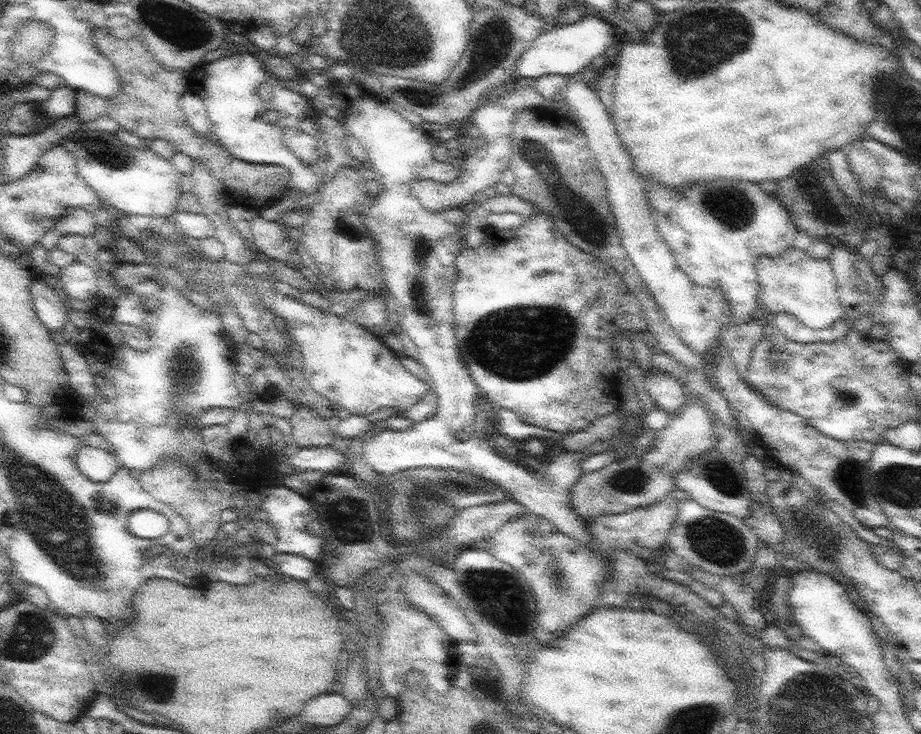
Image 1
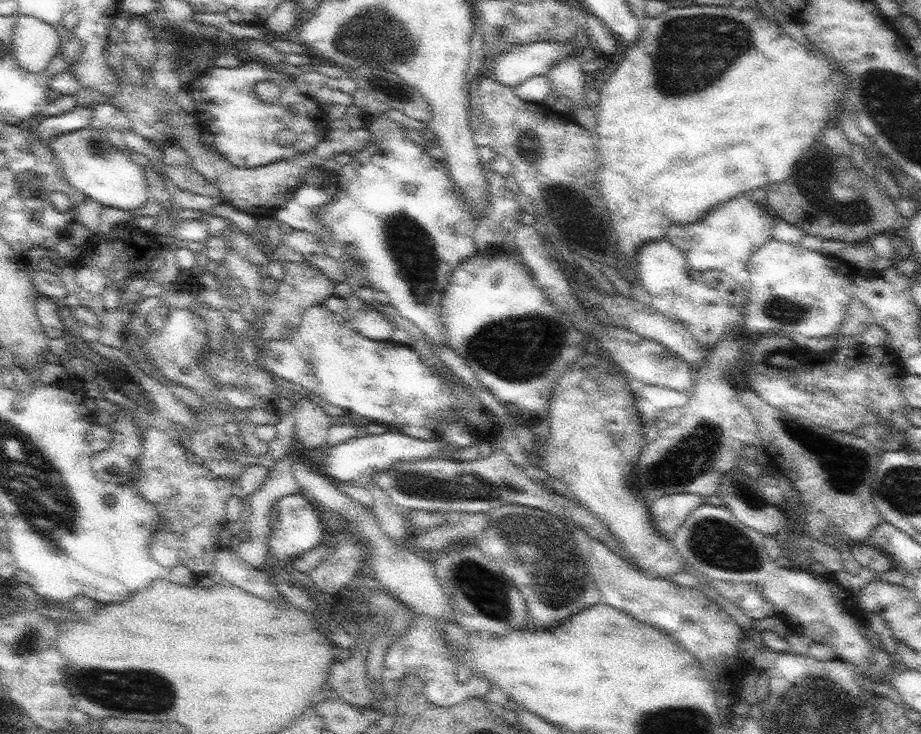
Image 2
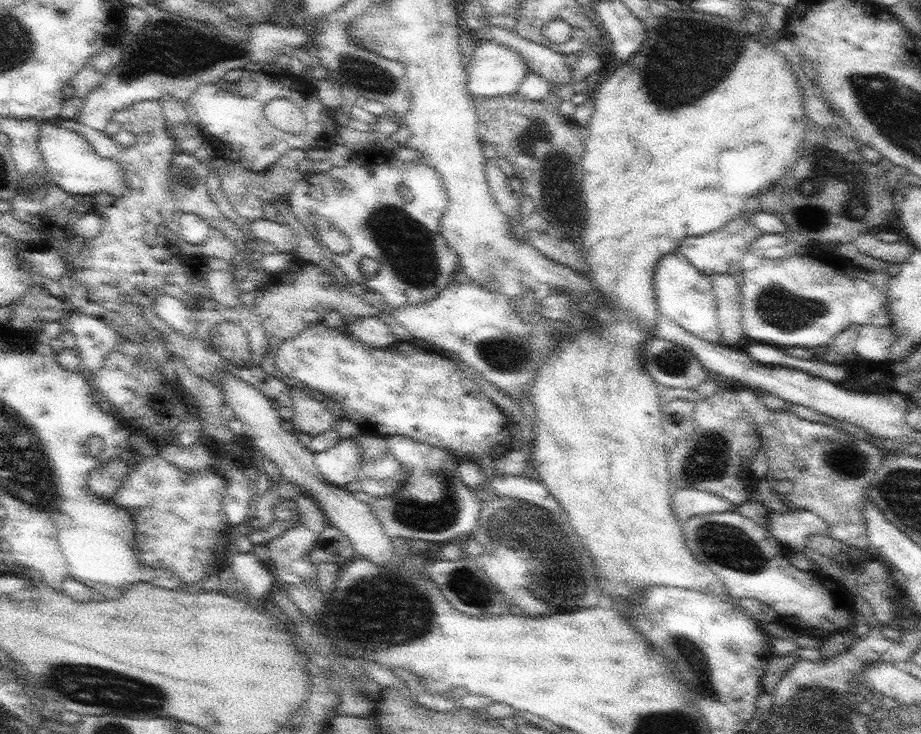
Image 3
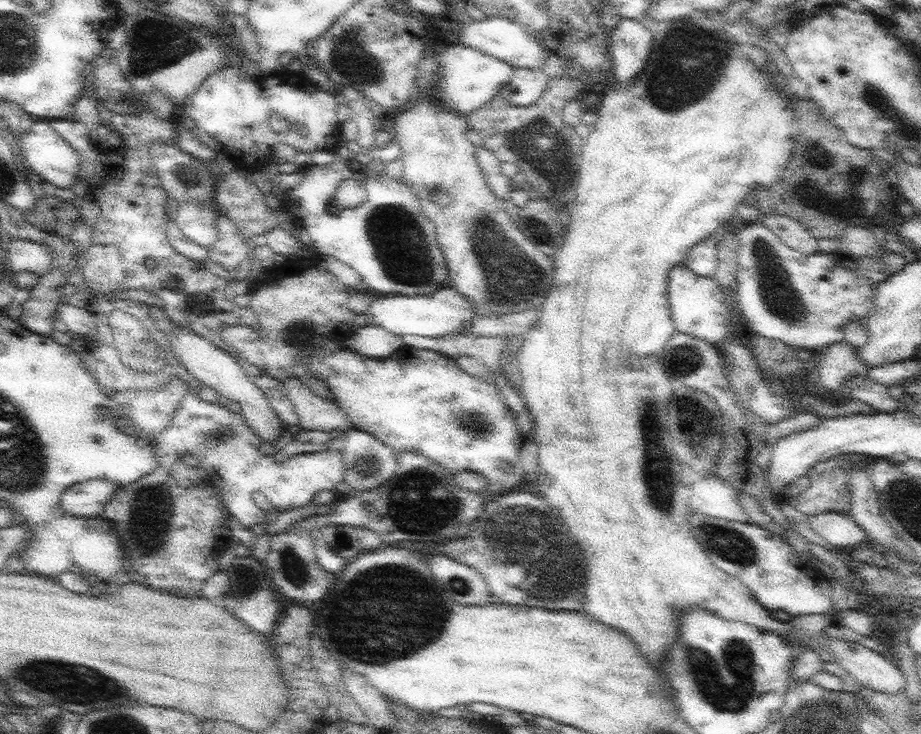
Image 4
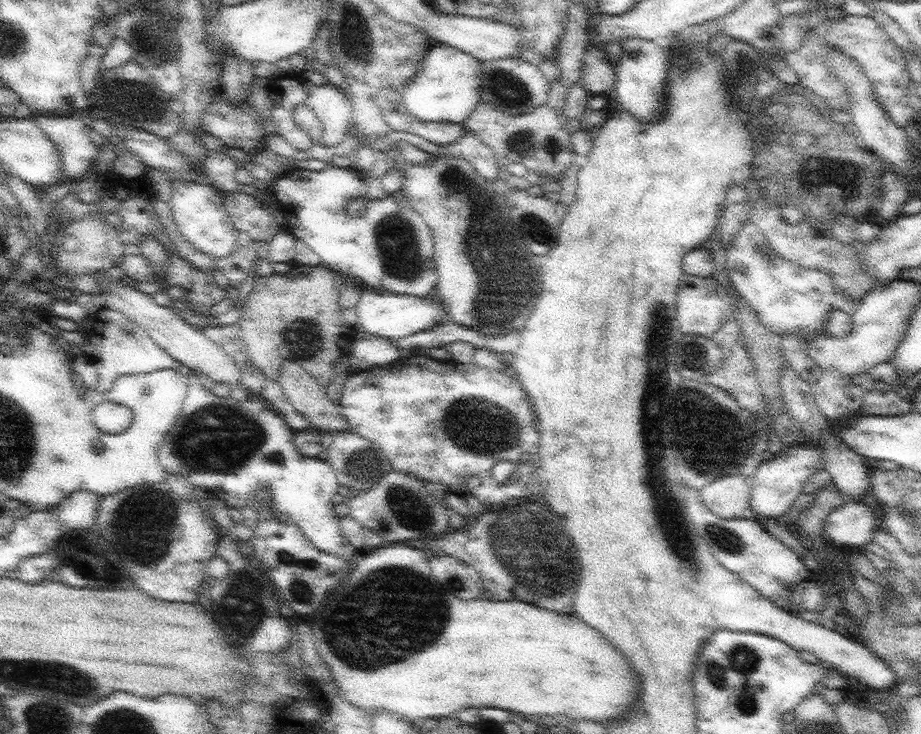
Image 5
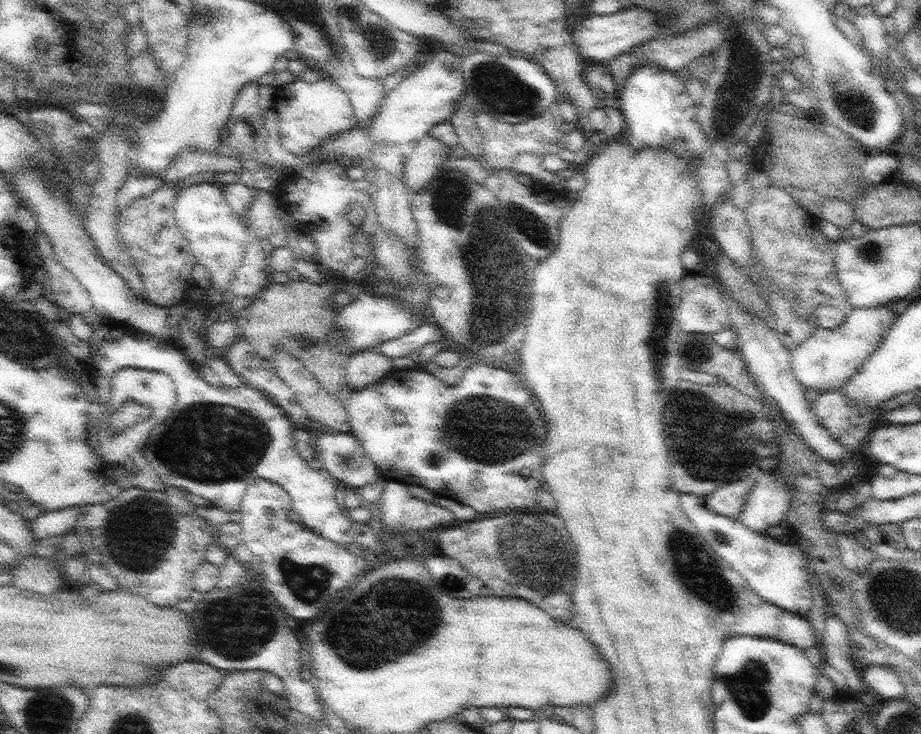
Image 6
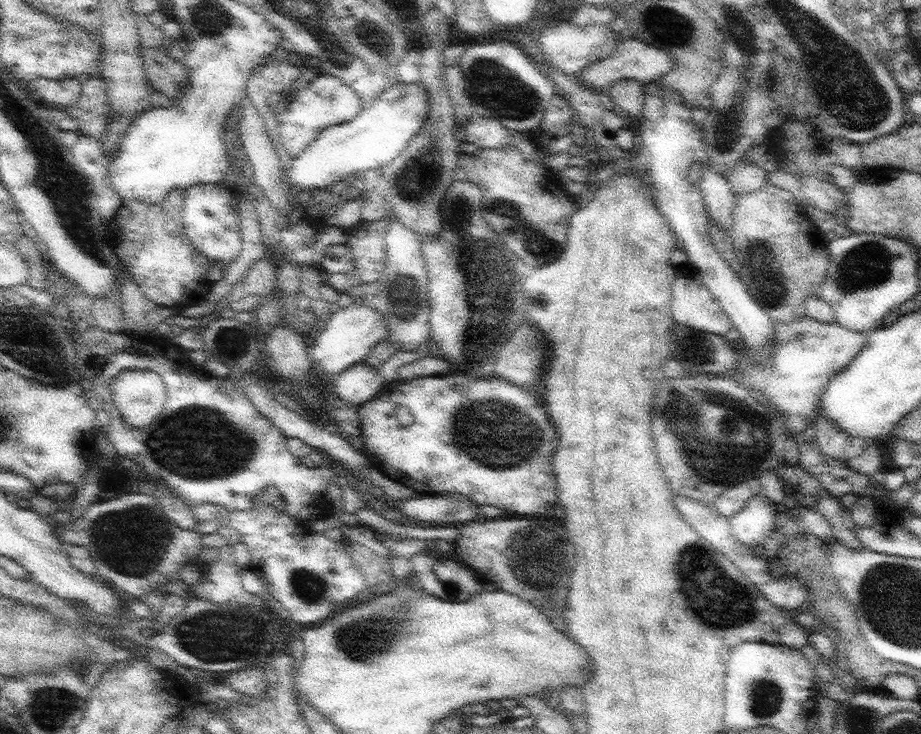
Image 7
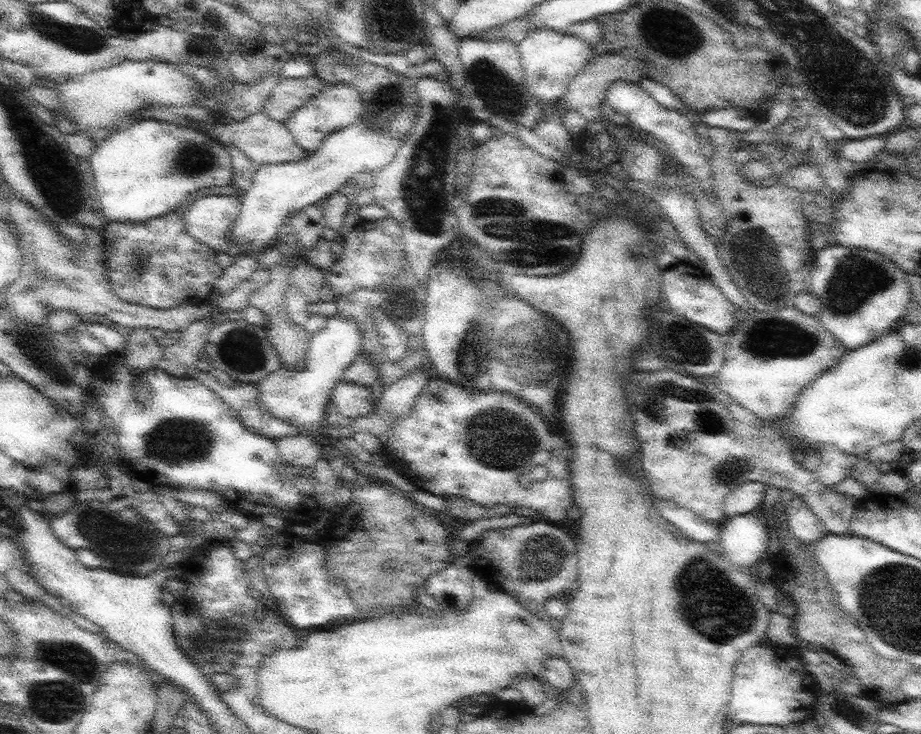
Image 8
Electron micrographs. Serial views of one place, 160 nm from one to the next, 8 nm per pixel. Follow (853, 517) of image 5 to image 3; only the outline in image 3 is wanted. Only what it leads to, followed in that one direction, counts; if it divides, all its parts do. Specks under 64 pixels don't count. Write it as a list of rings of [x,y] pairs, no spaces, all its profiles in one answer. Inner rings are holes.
[[[790,507],[784,513],[769,510],[767,529],[793,553],[804,552],[813,534],[829,535],[828,523],[816,513]]]

